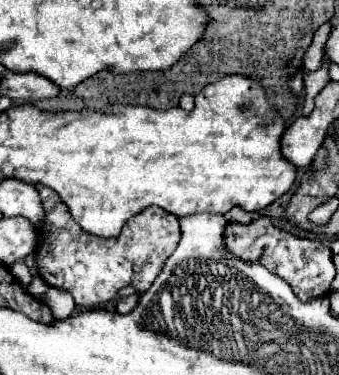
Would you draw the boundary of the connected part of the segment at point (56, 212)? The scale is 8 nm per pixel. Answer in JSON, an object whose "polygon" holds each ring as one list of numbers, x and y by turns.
{"polygon":[[37,187,47,211,47,231,37,241,39,275,51,287,65,289,81,307,97,307,117,295,121,287,131,285,137,293,145,293,161,273,167,257,175,251,181,231,179,219,155,205,131,217,117,237,105,239,83,231,53,191]]}

